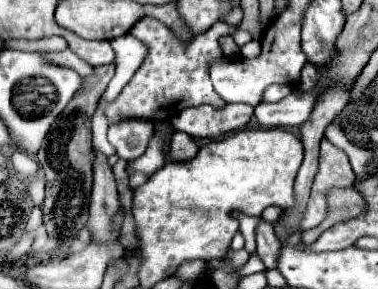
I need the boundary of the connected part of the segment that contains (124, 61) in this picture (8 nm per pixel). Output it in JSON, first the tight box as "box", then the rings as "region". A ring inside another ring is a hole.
{"box":[102,33,146,102],"region":[[[130,33],[112,39],[110,44],[116,52],[116,76],[112,78],[110,86],[102,94],[102,100],[106,100],[106,102],[114,100],[120,94],[120,90],[130,82],[130,78],[140,68],[142,60],[146,56],[146,46]]]}

